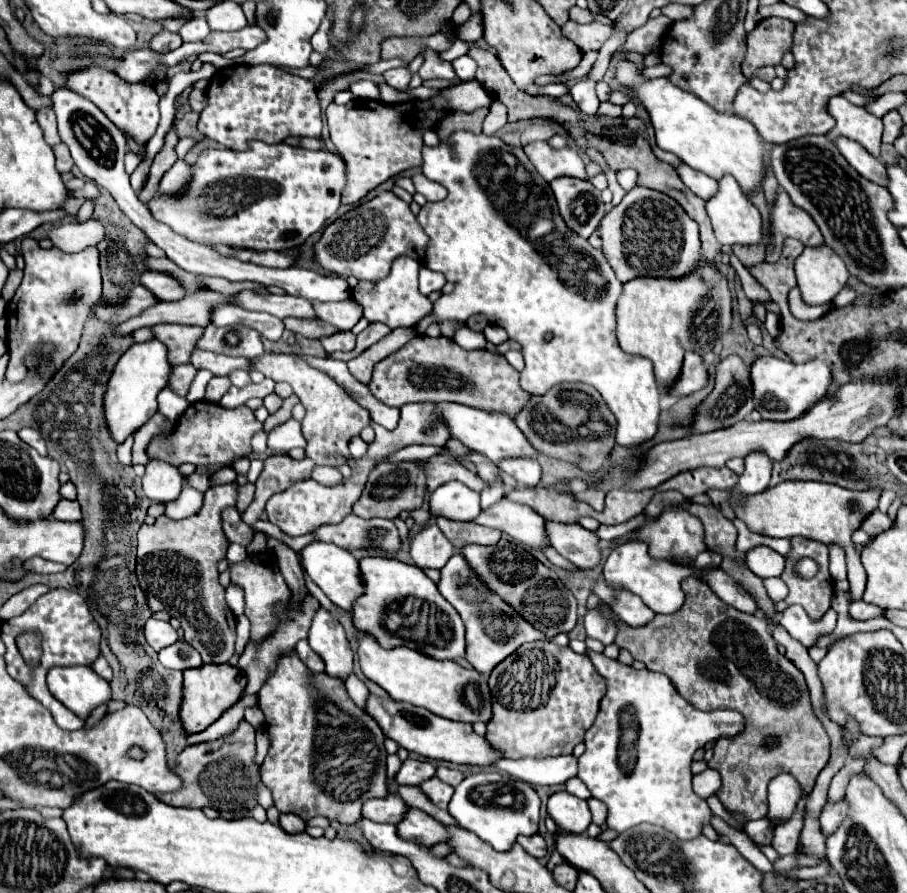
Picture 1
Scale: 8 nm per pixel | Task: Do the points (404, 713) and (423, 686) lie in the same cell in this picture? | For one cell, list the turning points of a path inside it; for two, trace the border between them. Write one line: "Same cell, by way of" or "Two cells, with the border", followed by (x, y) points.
Two cells, with the border (389, 697), (399, 702), (408, 702), (413, 704), (413, 706), (426, 708), (437, 716), (472, 725)

